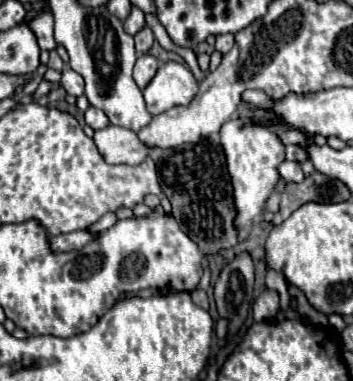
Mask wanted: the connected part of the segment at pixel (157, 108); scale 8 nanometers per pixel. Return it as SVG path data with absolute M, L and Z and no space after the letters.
M167 61L157 69L157 75L145 87L143 97L151 115L161 115L175 105L189 105L197 95L199 85L187 65Z

